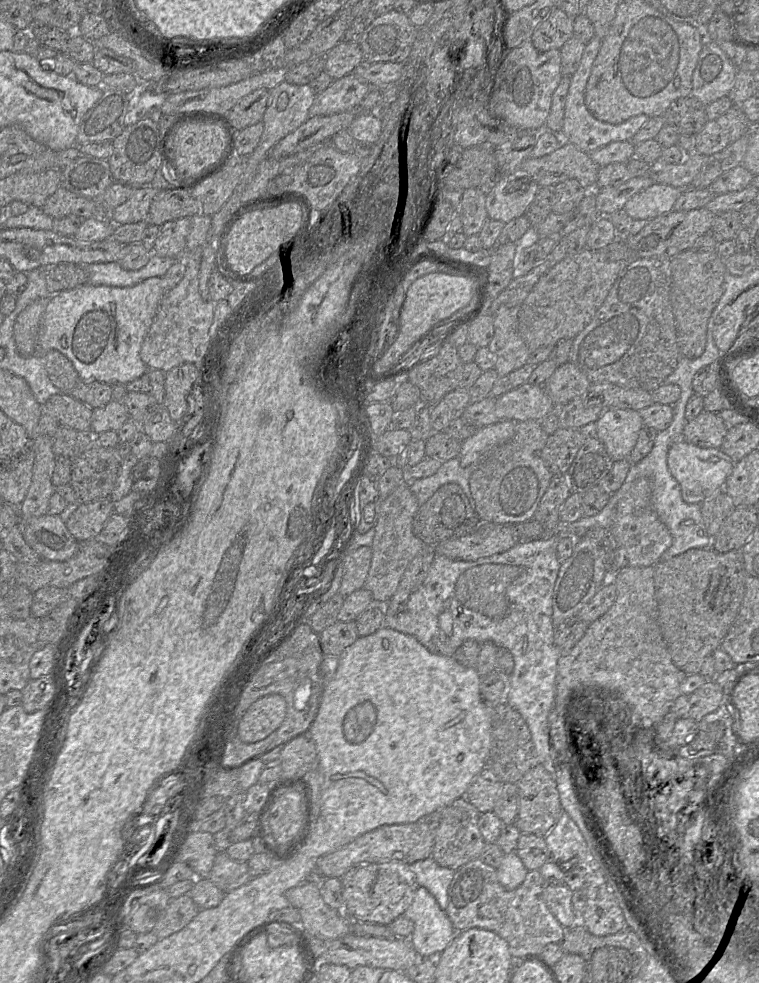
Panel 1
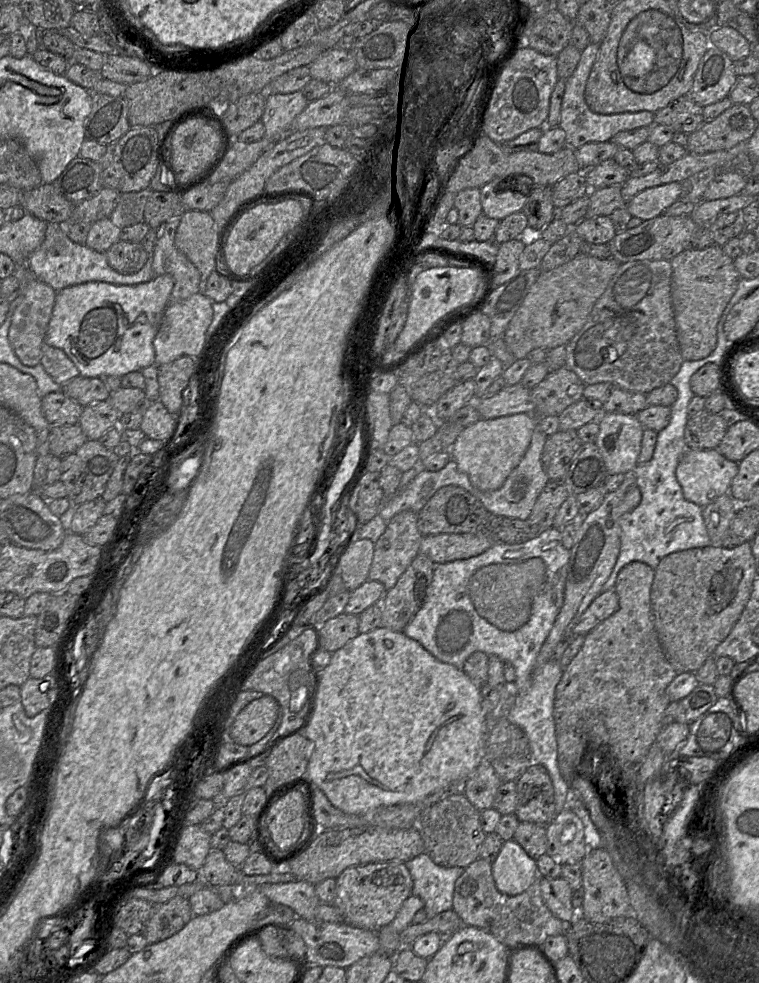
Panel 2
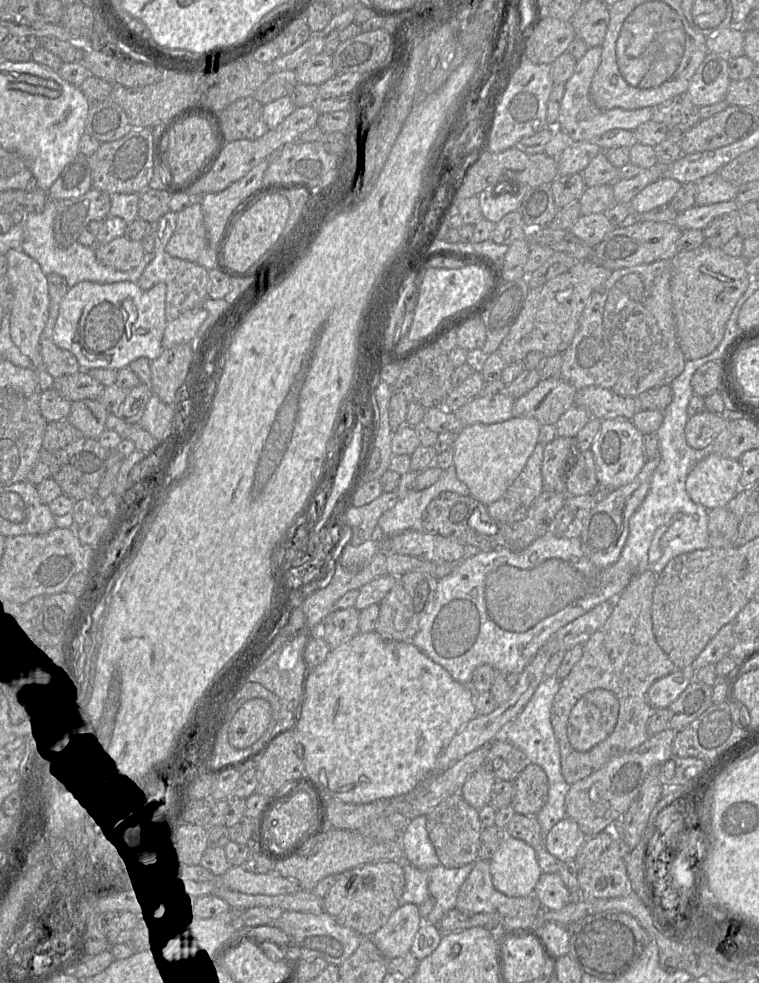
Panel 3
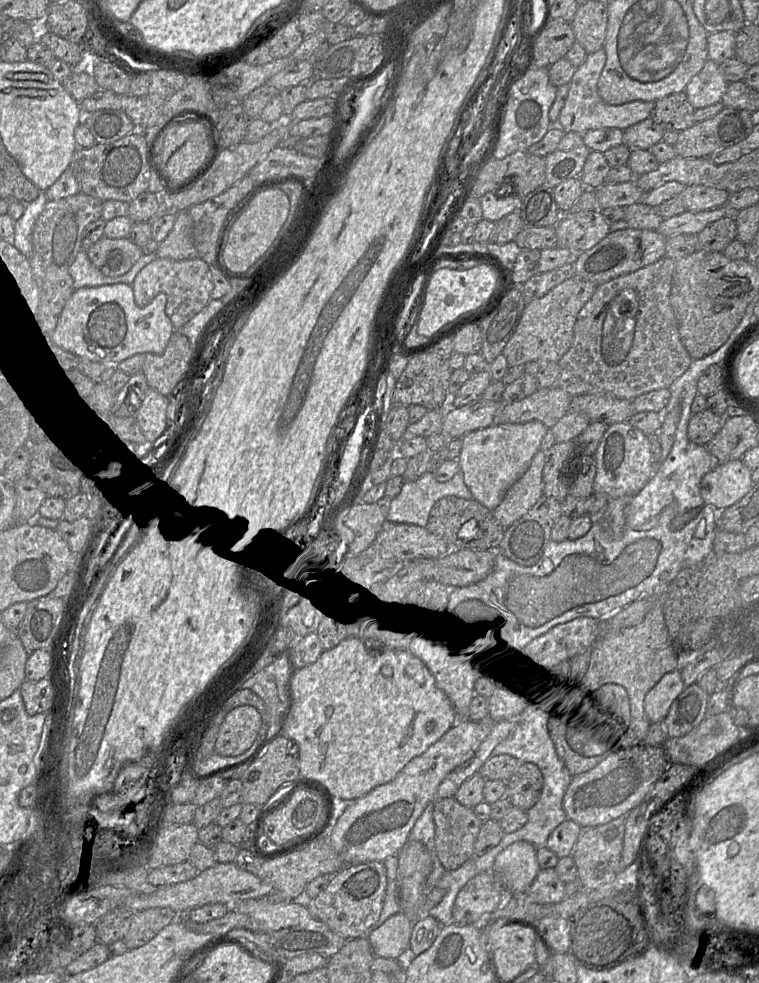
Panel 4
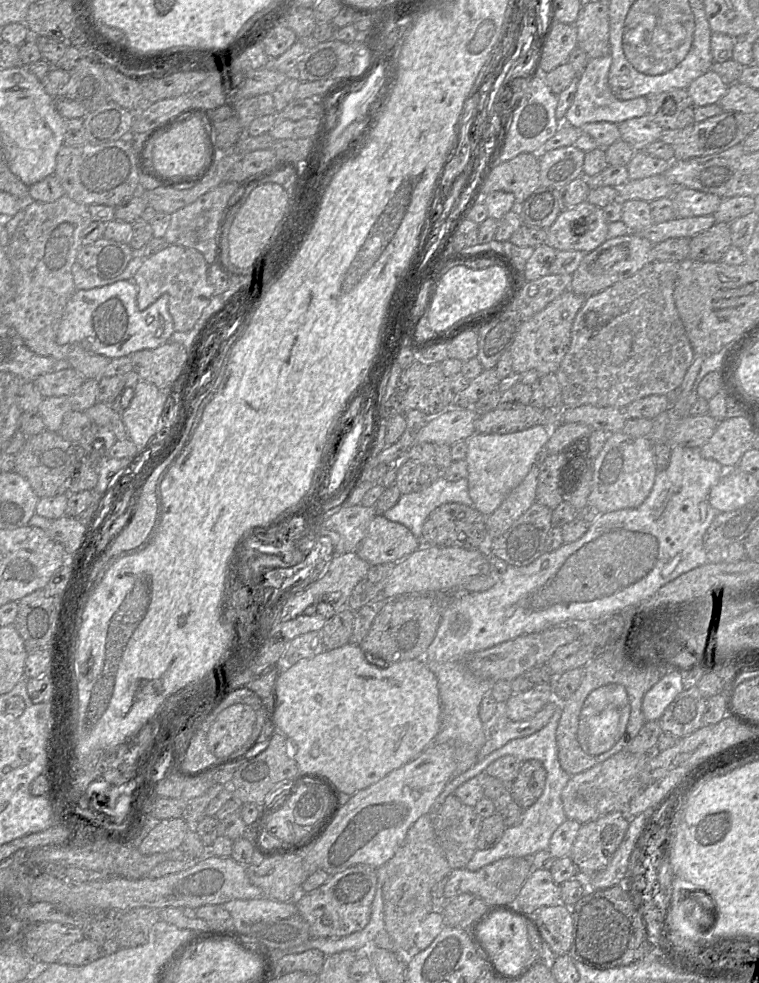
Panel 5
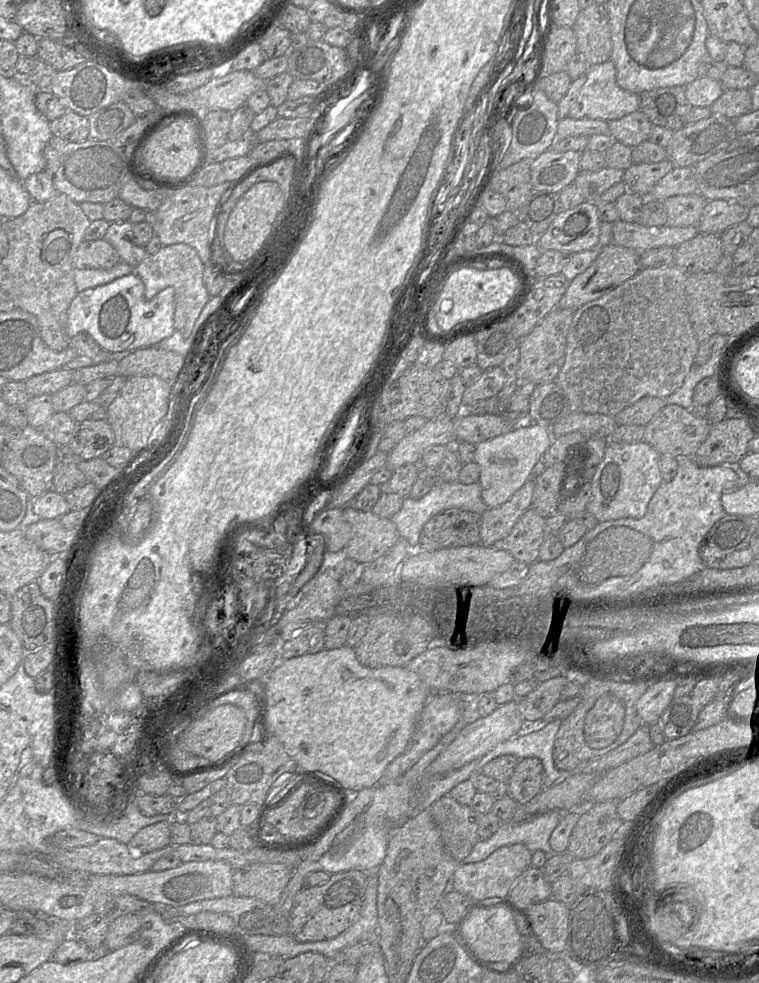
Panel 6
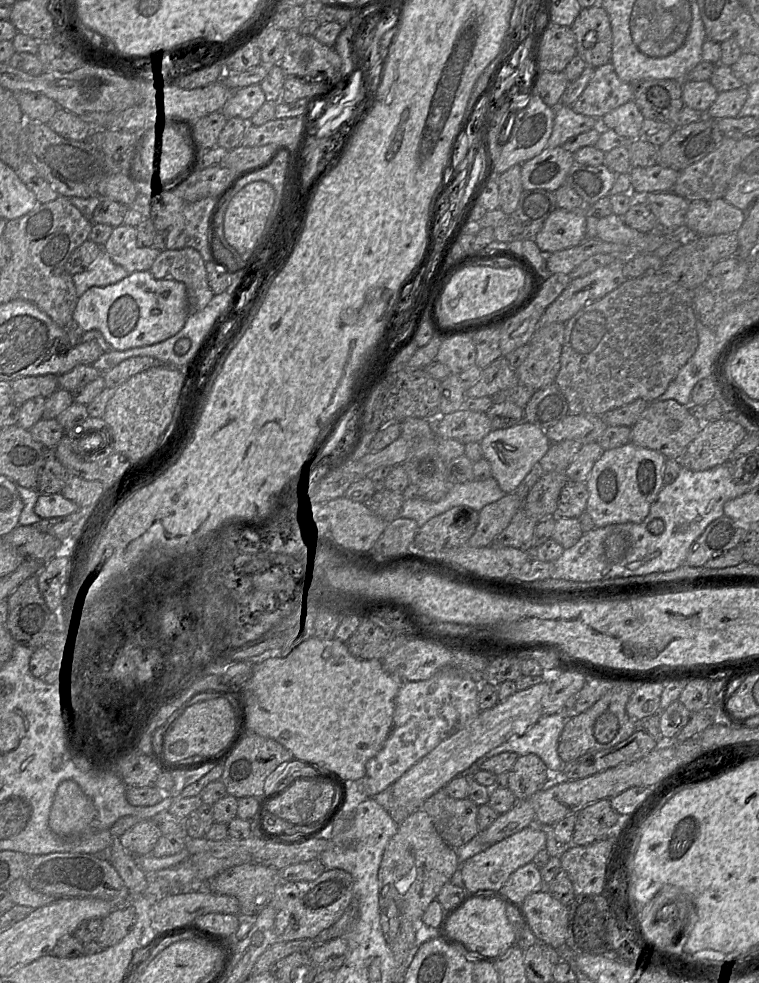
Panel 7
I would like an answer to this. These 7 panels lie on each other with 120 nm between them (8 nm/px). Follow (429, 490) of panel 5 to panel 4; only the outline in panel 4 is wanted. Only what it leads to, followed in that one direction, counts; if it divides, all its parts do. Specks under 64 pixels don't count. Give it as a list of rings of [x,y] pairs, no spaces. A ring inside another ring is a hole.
[[[460,468],[446,482],[437,482],[433,473],[427,471],[414,481],[404,481],[399,493],[389,501],[384,520],[394,524],[425,526],[430,508],[444,496],[472,499]]]

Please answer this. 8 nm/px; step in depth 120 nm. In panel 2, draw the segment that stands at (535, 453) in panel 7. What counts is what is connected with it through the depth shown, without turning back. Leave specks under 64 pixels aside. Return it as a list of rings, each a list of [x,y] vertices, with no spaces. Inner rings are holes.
[[[520,413],[494,419],[480,419],[462,430],[449,454],[456,462],[458,470],[469,477],[476,489],[497,490],[520,463],[535,429],[536,417],[533,414]]]

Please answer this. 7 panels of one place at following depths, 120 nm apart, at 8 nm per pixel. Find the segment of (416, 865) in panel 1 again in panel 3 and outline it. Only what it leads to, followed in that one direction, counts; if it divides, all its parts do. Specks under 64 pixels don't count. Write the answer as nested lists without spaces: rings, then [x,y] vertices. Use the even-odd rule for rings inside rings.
[[[397,859],[404,872],[405,886],[399,906],[419,906],[427,899],[434,899],[434,907],[425,923],[436,924],[448,911],[456,906],[459,888],[468,877],[475,862],[458,868],[436,867],[421,870],[404,859]]]

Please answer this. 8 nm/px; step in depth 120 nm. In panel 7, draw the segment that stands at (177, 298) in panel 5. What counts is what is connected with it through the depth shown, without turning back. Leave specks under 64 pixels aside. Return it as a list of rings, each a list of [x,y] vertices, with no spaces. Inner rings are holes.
[[[193,248],[164,249],[150,272],[156,279],[175,280],[185,285],[187,317],[203,310],[214,296],[207,282],[205,261]]]

